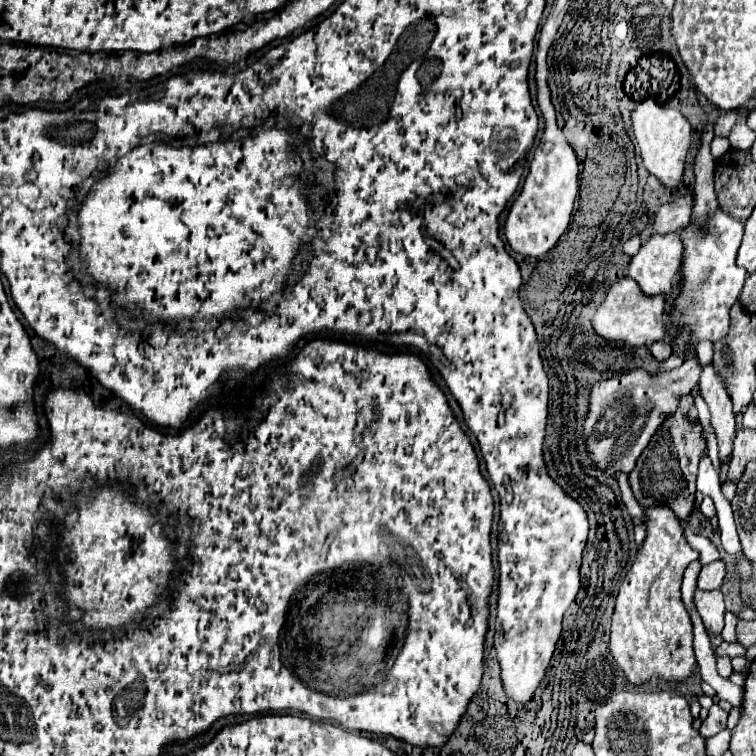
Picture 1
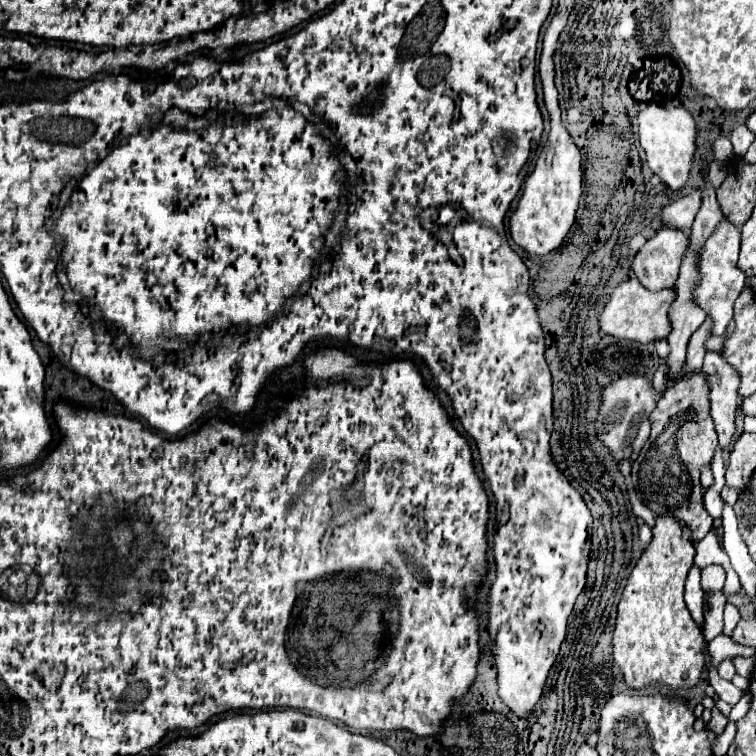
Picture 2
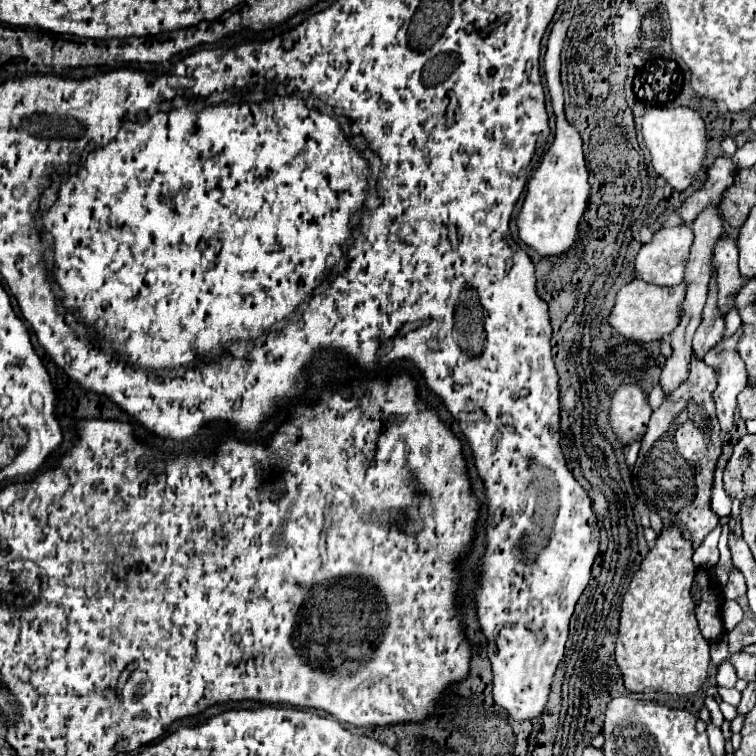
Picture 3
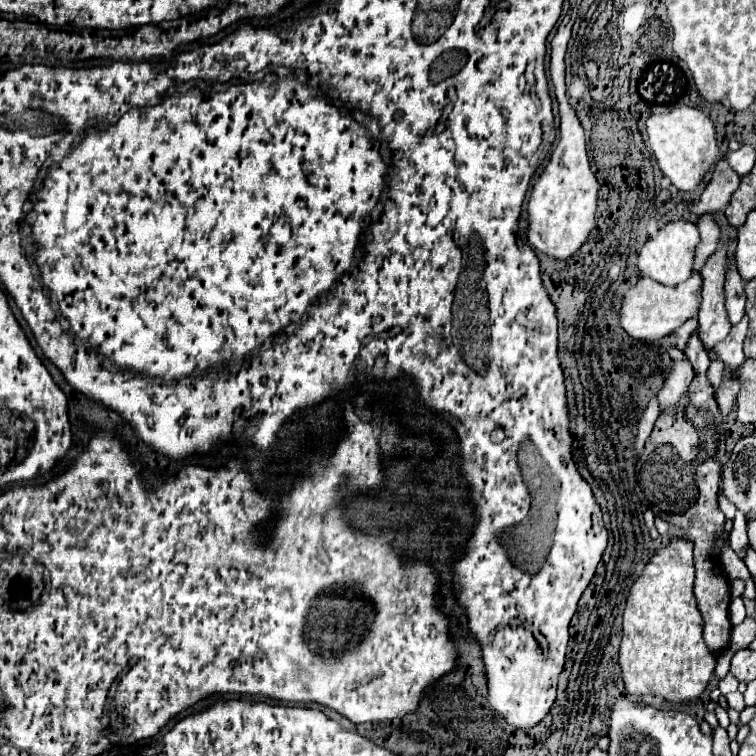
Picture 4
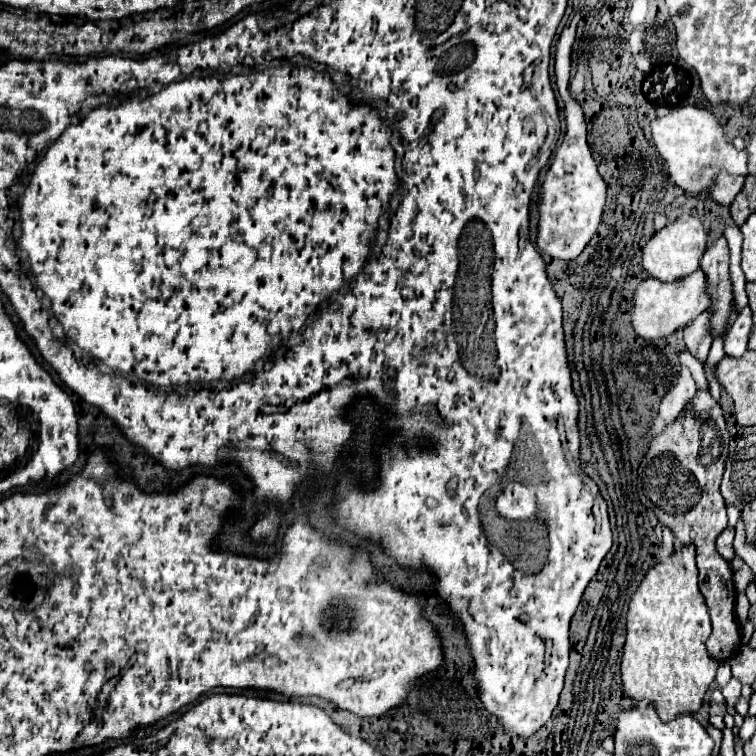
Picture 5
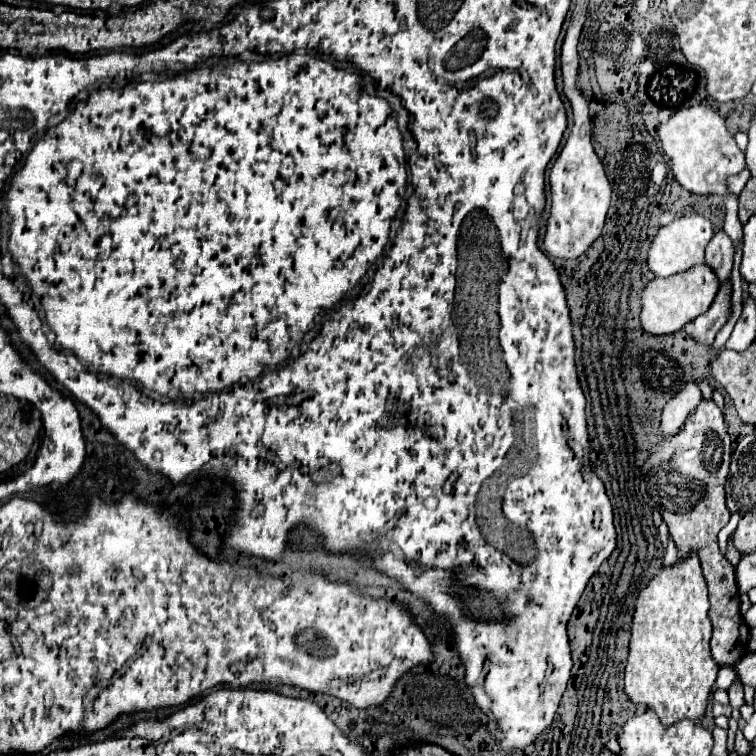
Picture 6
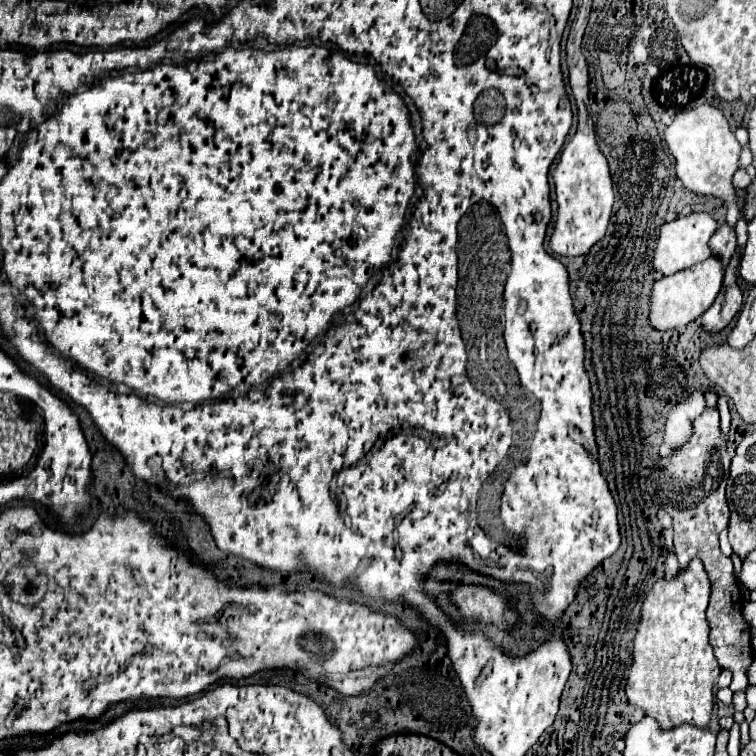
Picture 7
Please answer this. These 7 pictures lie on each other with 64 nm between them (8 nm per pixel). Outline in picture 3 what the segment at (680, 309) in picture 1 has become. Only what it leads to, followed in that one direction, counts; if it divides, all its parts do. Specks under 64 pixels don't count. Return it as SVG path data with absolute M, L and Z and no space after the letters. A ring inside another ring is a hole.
M722 236L714 248L714 258L712 266L718 268L718 304L722 314L728 312L732 306L730 296L740 290L742 286L742 276L738 272L738 250L736 242L728 236Z

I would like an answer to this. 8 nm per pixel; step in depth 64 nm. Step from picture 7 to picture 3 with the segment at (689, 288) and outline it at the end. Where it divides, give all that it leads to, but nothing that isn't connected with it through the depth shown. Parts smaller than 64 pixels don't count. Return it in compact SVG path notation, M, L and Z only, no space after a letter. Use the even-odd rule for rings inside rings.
M636 278L618 292L616 306L608 318L608 324L614 326L624 338L628 338L632 342L660 340L680 324L686 288L688 288L688 284L678 284L678 286L666 288L666 286L648 284L642 278Z

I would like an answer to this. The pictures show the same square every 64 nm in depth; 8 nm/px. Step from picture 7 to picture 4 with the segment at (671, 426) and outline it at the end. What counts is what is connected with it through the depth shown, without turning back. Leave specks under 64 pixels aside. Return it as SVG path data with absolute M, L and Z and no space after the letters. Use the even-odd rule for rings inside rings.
M674 362L672 372L668 374L664 388L658 394L660 410L678 406L680 400L684 400L684 396L688 394L692 378L694 378L694 372L692 372L692 366L688 362Z

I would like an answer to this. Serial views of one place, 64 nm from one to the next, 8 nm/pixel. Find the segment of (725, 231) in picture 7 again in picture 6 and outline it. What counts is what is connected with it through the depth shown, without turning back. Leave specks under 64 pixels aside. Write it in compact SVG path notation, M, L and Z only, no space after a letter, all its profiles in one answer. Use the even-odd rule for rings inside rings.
M722 230L716 232L706 246L706 264L712 266L714 272L720 276L720 284L730 278L732 258L734 258L734 244L730 236Z

